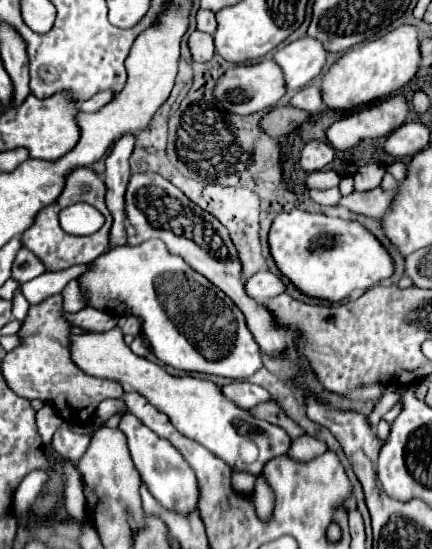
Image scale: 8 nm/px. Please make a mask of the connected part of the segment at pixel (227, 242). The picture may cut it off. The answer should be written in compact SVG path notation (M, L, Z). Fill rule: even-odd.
M133 174L127 184L125 192L125 232L127 232L127 244L135 246L151 238L159 238L165 242L171 254L181 256L189 262L193 270L203 274L209 282L213 282L217 288L221 288L243 312L247 320L247 328L251 330L255 342L265 350L267 354L281 352L283 346L287 346L289 332L275 324L273 316L253 298L245 294L245 282L241 280L241 262L237 258L237 250L221 222L217 222L209 212L201 210L197 204L193 204L187 196L183 196L169 180L161 178L159 174Z

